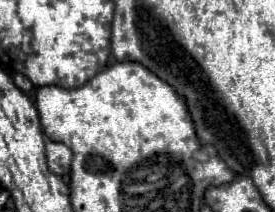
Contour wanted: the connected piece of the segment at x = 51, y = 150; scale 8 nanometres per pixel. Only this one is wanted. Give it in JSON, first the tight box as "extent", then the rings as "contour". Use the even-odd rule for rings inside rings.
{"extent":[45,138,73,174],"contour":[[[47,138],[47,142],[45,142],[45,146],[47,146],[49,170],[51,170],[53,174],[67,174],[69,168],[71,168],[71,158],[73,158],[71,150],[69,150],[65,144],[53,142],[53,140],[49,140],[49,138]]]}

